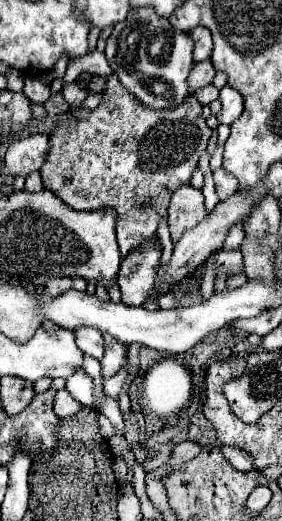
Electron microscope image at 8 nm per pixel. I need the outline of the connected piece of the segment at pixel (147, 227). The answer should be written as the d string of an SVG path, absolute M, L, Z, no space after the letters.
M116 72L106 78L104 98L98 108L90 110L86 118L78 118L72 112L60 114L60 124L56 132L50 134L52 148L48 160L42 164L40 174L44 188L52 190L74 210L98 210L102 206L112 206L118 212L116 236L122 256L126 256L138 242L156 234L160 218L168 212L170 196L174 190L190 184L192 172L198 166L202 152L208 146L212 130L202 118L202 106L194 94L186 96L184 102L172 110L150 110L144 108L136 96L132 96L118 80Z

